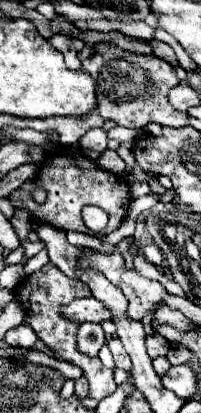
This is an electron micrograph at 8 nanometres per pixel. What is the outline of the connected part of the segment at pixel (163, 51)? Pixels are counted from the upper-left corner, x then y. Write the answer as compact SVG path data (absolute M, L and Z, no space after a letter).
M152 39L150 45L154 47L154 53L156 53L160 59L164 59L166 63L170 63L172 67L178 67L178 59L176 59L176 55L174 55L174 51L172 51L172 47L170 47L168 43L158 41L158 39Z

